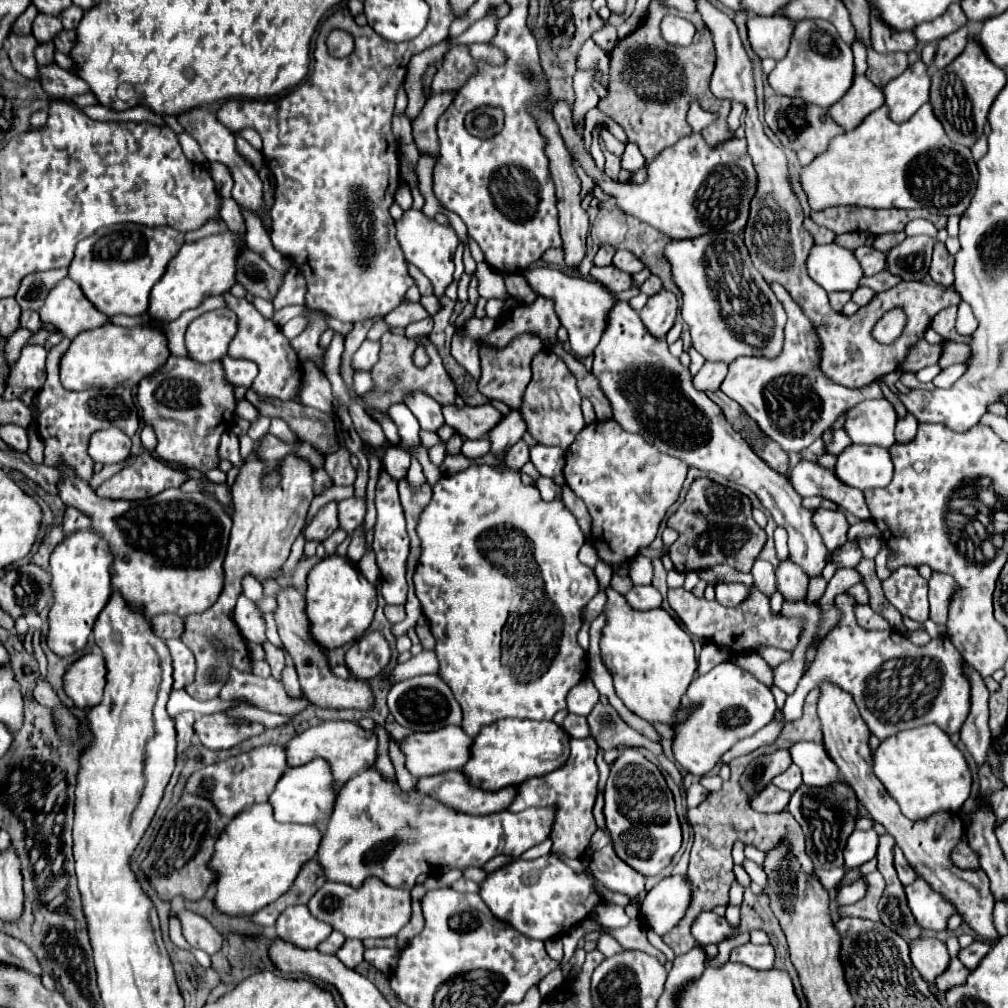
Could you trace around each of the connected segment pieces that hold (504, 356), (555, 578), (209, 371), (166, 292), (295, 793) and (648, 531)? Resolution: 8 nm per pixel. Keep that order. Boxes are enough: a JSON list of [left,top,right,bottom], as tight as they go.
[[478,332,542,408],[414,466,598,738],[136,356,236,474],[148,232,244,322],[270,760,334,824],[564,420,688,564]]

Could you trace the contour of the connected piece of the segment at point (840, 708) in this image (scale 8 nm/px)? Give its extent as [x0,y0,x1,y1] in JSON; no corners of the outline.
[818,682,998,938]

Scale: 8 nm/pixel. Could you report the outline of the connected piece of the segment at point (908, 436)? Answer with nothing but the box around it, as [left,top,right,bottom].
[896,414,918,444]

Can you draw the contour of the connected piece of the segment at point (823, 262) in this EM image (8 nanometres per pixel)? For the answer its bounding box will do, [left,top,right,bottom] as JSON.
[806,244,864,292]

